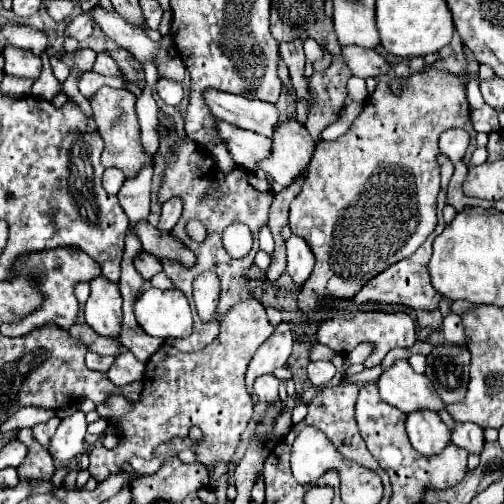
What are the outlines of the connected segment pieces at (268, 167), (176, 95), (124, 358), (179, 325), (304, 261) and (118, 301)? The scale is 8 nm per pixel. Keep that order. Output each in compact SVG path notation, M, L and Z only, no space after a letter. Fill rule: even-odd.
M286 120L272 138L272 156L260 168L278 184L288 188L296 178L308 174L316 142L296 120Z
M166 78L158 80L156 92L158 92L158 96L160 96L166 104L170 104L170 106L180 104L180 100L182 100L182 84L176 82L176 80L166 80Z
M124 350L114 366L108 370L108 378L116 384L116 386L126 386L126 384L132 384L136 380L142 380L144 376L144 368L146 364L140 362L136 356L132 356L132 352Z
M148 288L134 304L136 322L156 338L186 338L192 333L192 310L180 290Z
M292 236L290 240L286 240L286 248L288 248L286 272L292 276L296 286L302 286L314 268L312 250L308 248L308 244L304 244L300 236Z
M102 276L90 282L92 292L84 308L86 324L100 336L120 340L122 326L122 296L118 284L108 284Z

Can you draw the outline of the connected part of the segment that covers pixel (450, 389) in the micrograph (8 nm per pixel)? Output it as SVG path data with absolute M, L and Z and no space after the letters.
M438 344L426 356L426 376L432 380L438 396L444 404L464 400L466 386L470 380L470 352L466 346Z

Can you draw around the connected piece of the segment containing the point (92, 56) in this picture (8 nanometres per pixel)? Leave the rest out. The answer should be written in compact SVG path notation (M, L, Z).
M80 48L74 52L74 64L82 70L92 70L96 60L96 52L92 48Z

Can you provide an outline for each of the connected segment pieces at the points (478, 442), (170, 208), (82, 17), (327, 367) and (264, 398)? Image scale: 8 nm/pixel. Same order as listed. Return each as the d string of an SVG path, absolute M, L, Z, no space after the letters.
M456 424L452 430L452 442L464 448L470 454L482 454L484 448L484 432L476 424Z
M168 200L168 204L162 206L162 216L160 216L160 222L158 222L158 230L160 232L170 232L176 222L180 220L182 216L182 204L180 200Z
M90 10L90 12L84 12L84 14L78 14L78 16L74 16L74 18L68 22L68 26L66 26L66 30L64 30L64 36L74 38L74 40L78 40L78 42L84 42L84 40L92 34L92 24L94 24L94 20L92 20L92 10Z
M310 362L306 370L308 370L308 378L314 386L328 384L336 374L336 368L332 362Z
M264 374L254 382L254 390L260 402L266 402L266 404L272 404L274 400L278 400L278 386L280 386L280 380L274 374Z

